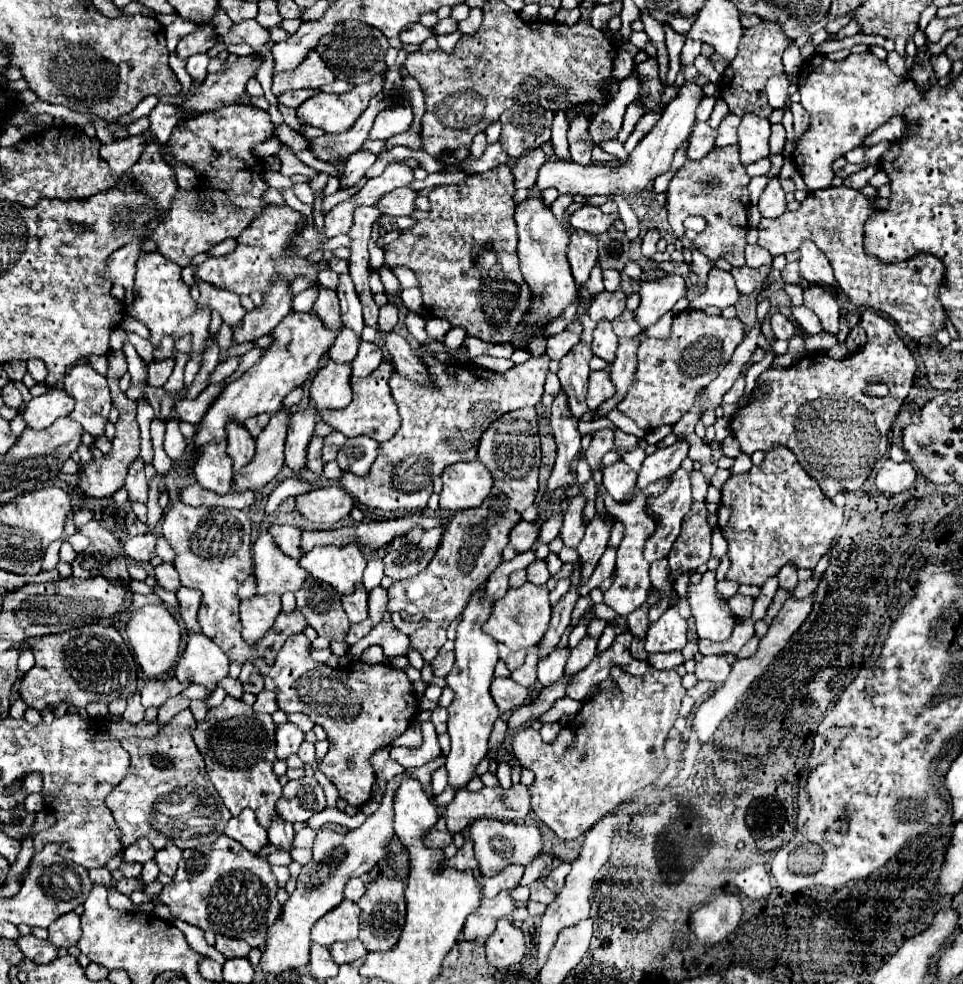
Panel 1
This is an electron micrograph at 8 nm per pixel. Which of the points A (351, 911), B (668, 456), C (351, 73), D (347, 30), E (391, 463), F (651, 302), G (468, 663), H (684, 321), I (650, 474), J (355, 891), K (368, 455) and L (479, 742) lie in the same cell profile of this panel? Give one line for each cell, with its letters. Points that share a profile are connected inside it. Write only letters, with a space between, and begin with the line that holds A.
A
B I
C D
E
F
G L
H
J
K

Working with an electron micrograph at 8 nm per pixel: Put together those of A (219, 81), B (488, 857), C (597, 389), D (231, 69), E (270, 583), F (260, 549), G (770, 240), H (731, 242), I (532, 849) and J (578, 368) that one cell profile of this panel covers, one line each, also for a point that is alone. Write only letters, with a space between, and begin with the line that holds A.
A D
B I
C
E F
G
H
J

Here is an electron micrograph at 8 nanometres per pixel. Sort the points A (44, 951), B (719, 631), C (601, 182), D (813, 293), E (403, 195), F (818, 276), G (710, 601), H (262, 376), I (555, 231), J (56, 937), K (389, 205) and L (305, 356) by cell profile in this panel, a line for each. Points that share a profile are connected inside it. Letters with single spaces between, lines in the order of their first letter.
A
B G
C
D
E K
F
H L
I
J

